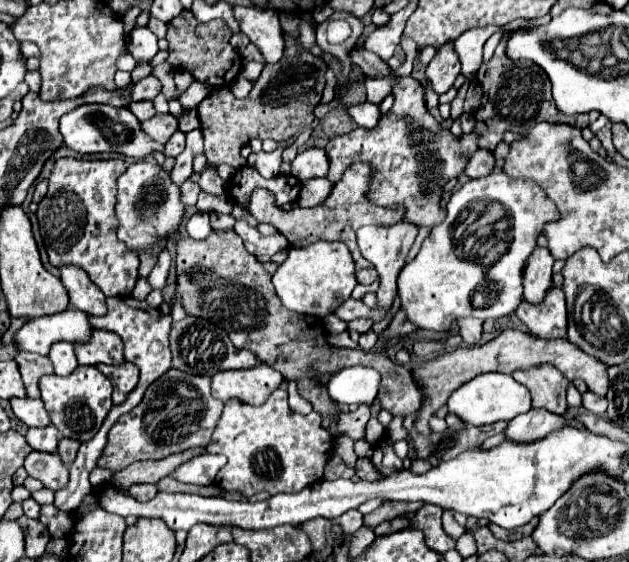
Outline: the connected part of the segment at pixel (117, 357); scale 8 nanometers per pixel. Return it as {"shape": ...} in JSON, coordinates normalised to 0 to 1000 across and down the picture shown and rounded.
{"shape":[[[148,584],[138,609],[122,609],[119,633],[126,648],[192,648],[196,644],[196,609],[186,594],[173,587]]]}

